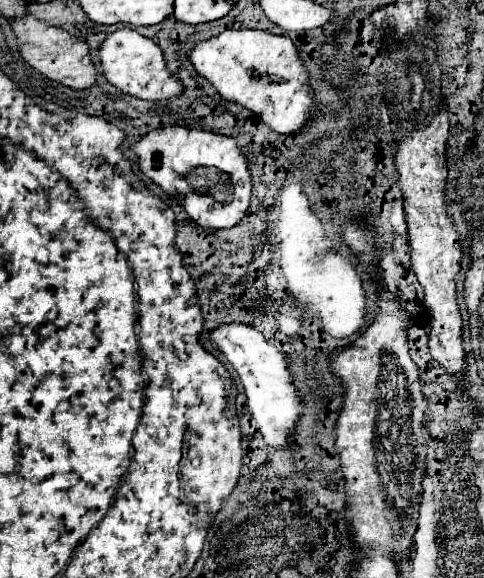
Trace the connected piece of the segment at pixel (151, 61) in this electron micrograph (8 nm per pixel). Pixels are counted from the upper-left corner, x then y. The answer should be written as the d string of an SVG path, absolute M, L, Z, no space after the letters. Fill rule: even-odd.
M120 28L120 30L108 34L106 40L98 48L98 58L100 58L104 78L112 86L116 86L120 92L130 94L134 98L158 102L158 100L174 98L174 96L182 94L182 90L184 90L184 86L178 82L178 78L174 78L168 72L162 50L152 40L148 40L146 36L138 34L132 28Z

